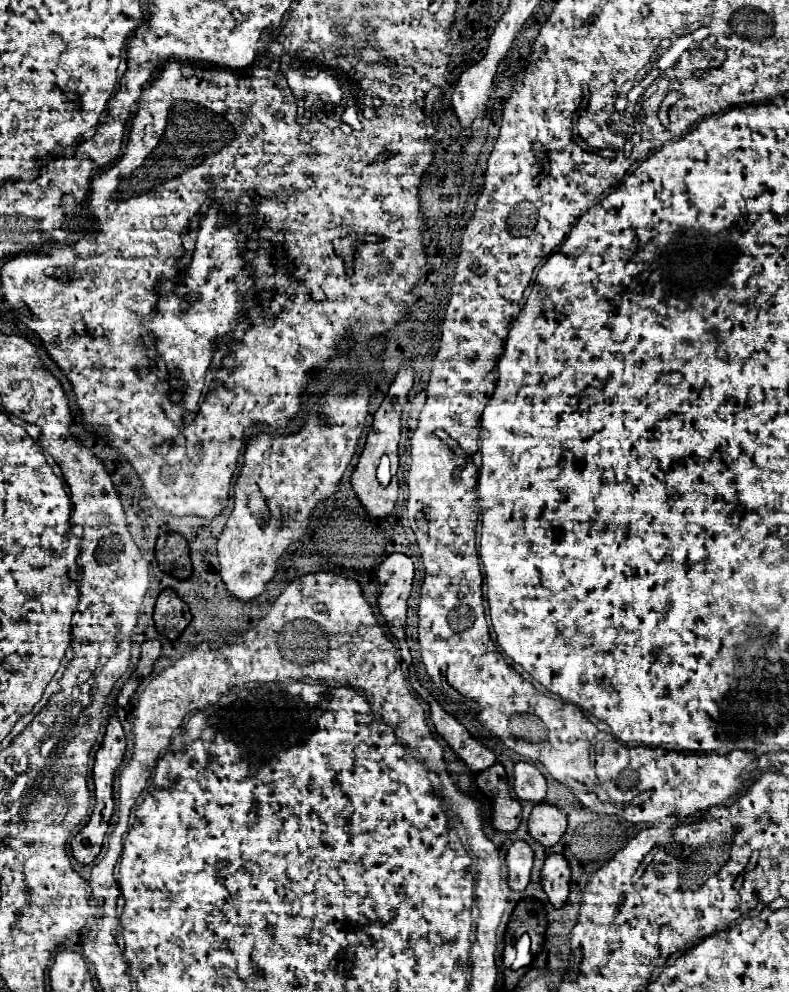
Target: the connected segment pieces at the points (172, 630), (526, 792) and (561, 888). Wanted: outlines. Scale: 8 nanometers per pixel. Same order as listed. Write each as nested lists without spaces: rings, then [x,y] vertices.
[[[170,588],[162,590],[154,608],[156,630],[166,638],[176,640],[182,634],[182,630],[190,624],[190,620],[192,620],[192,614],[188,610],[188,604],[182,598],[178,598],[174,590]]]
[[[518,762],[514,766],[514,792],[520,800],[542,802],[546,796],[546,778],[530,762]]]
[[[550,854],[546,858],[540,878],[542,878],[542,886],[544,886],[550,902],[556,908],[560,908],[568,898],[570,876],[572,876],[572,868],[562,854]]]

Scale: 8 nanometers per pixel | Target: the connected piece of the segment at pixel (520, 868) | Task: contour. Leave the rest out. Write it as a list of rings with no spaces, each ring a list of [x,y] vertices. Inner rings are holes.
[[[518,840],[508,848],[508,884],[512,890],[524,890],[530,882],[530,872],[534,866],[534,850],[528,842]]]

